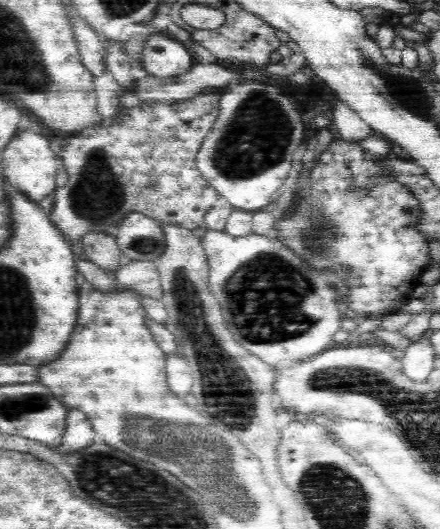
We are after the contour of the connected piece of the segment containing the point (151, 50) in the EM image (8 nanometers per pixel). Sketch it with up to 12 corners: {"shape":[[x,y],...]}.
{"shape":[[151,33],[141,52],[150,76],[174,79],[193,66],[176,39]]}

